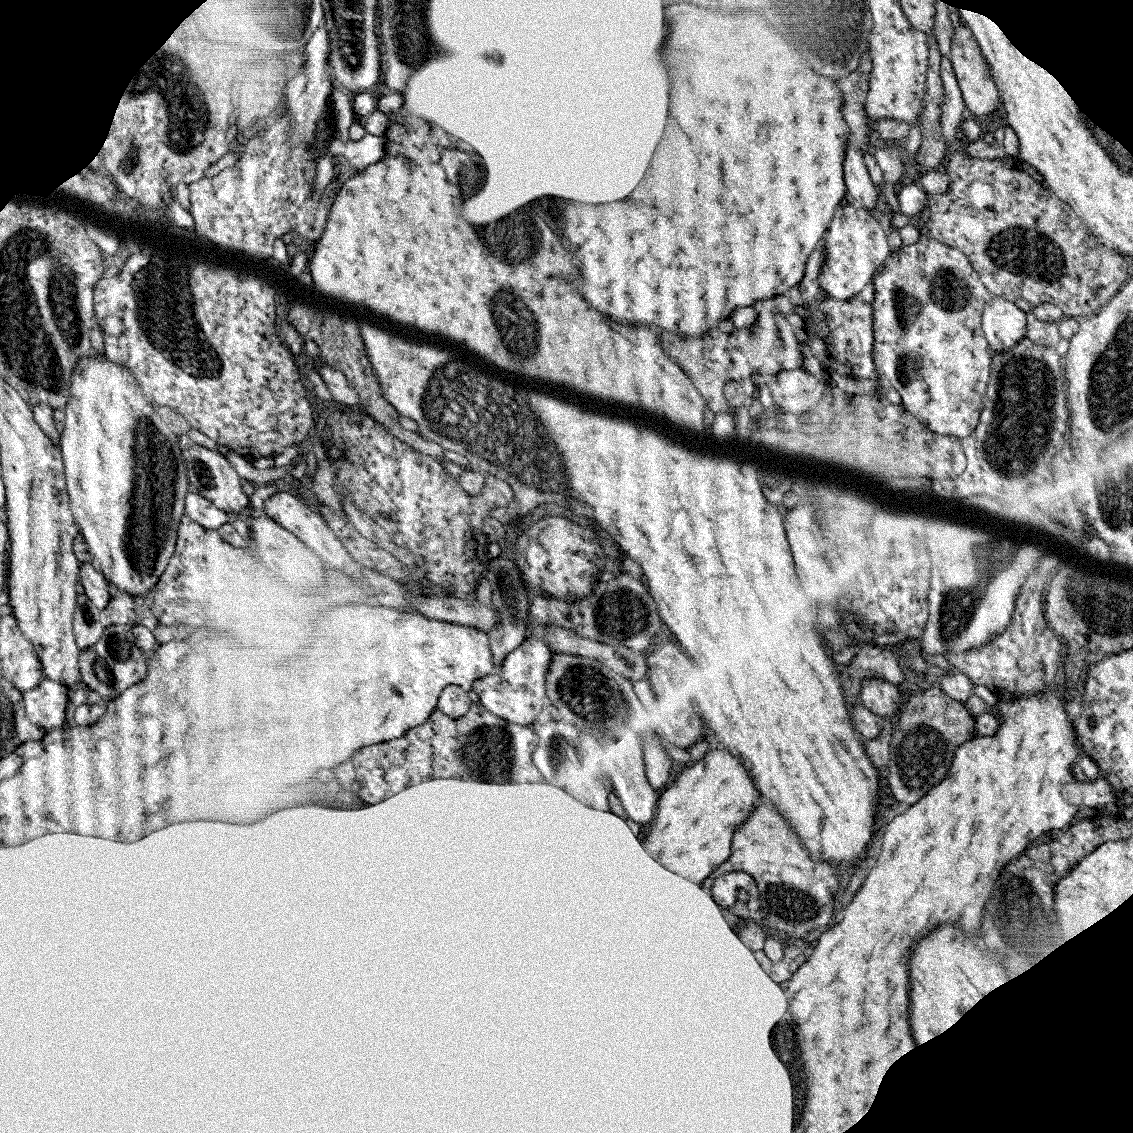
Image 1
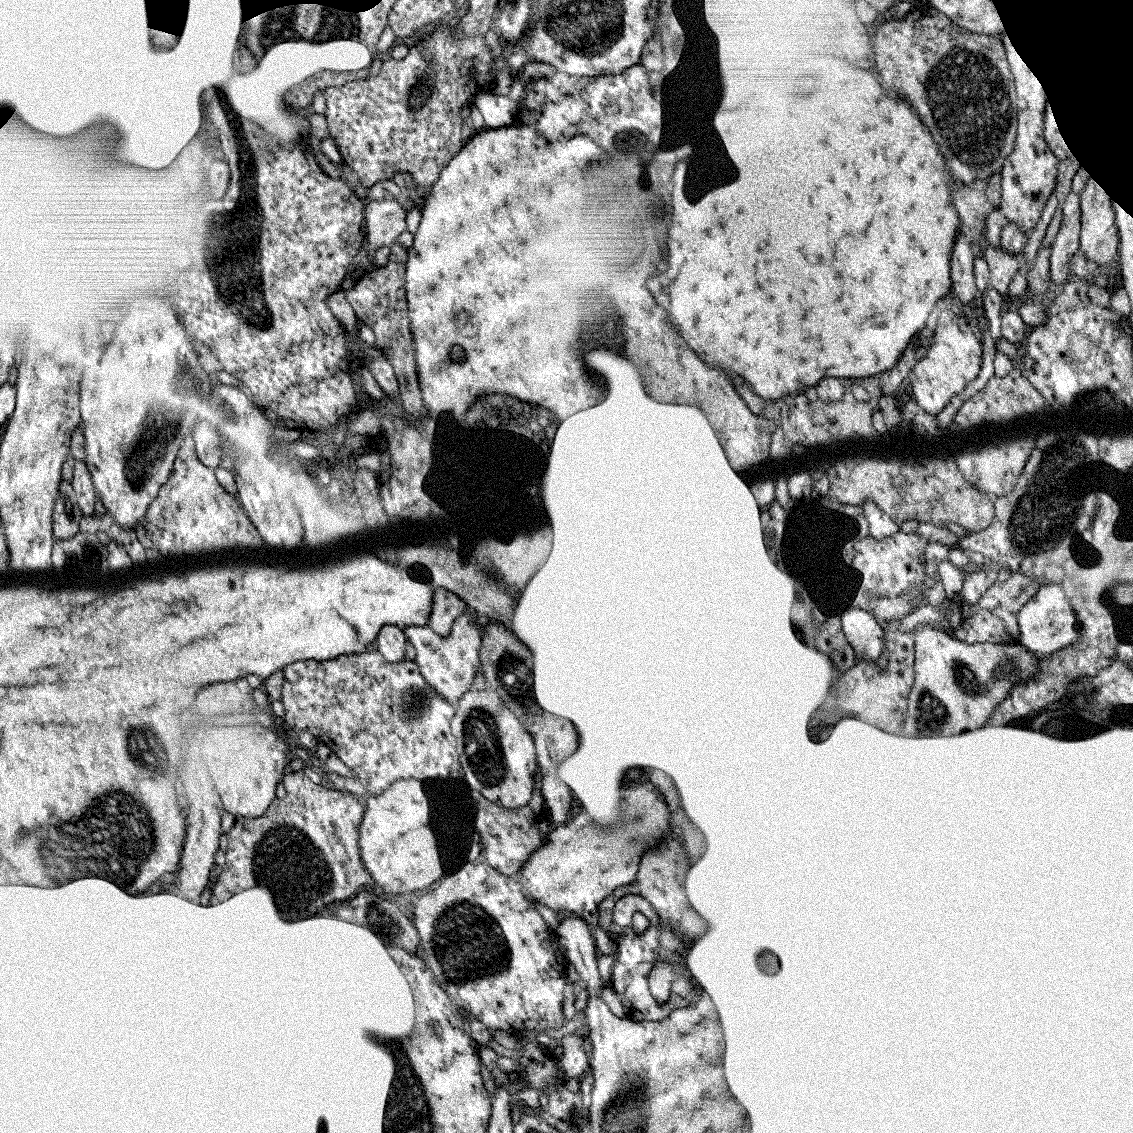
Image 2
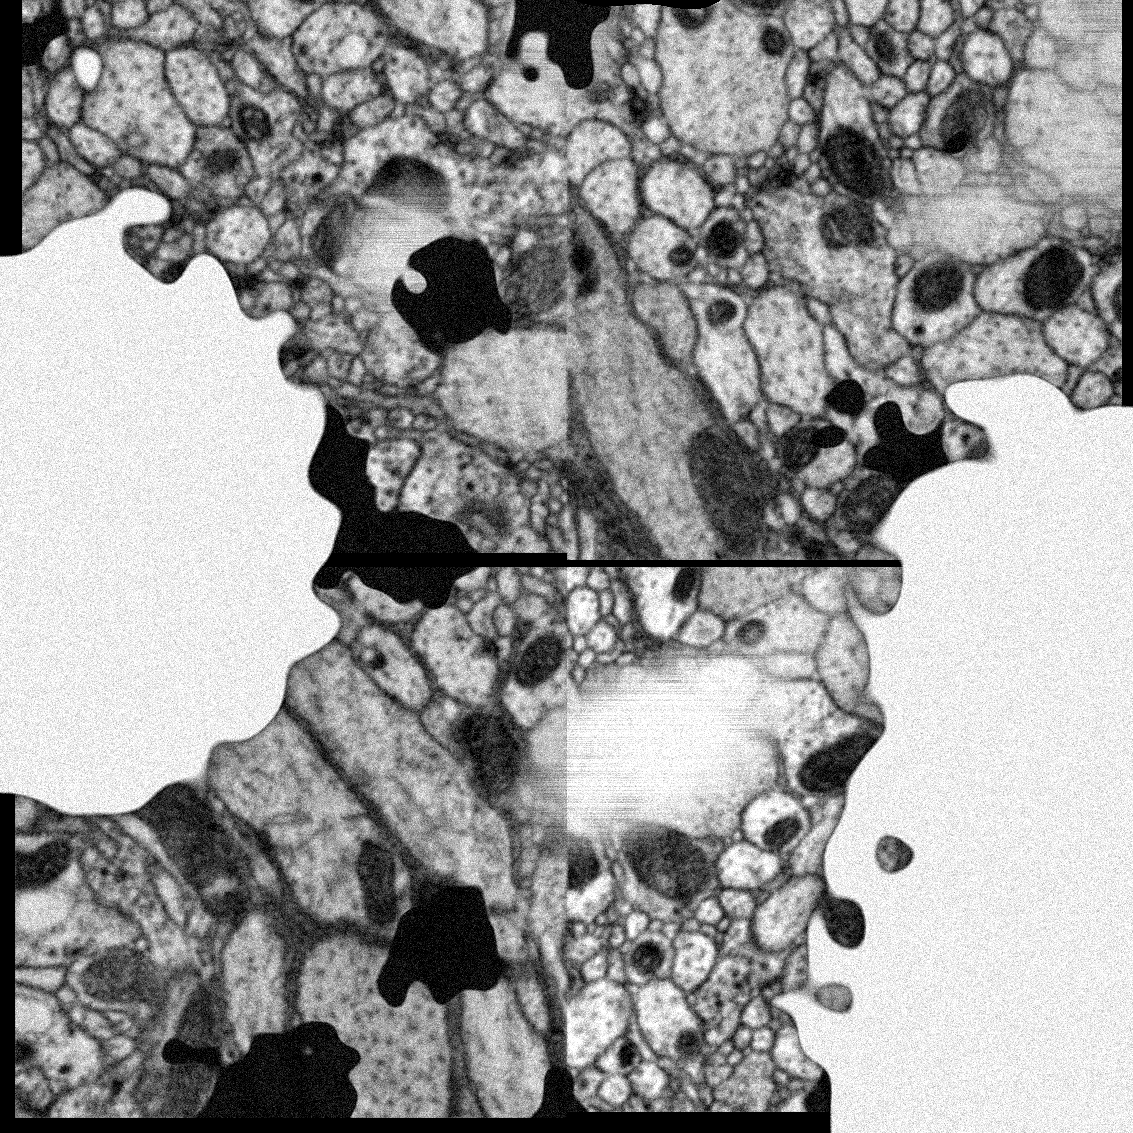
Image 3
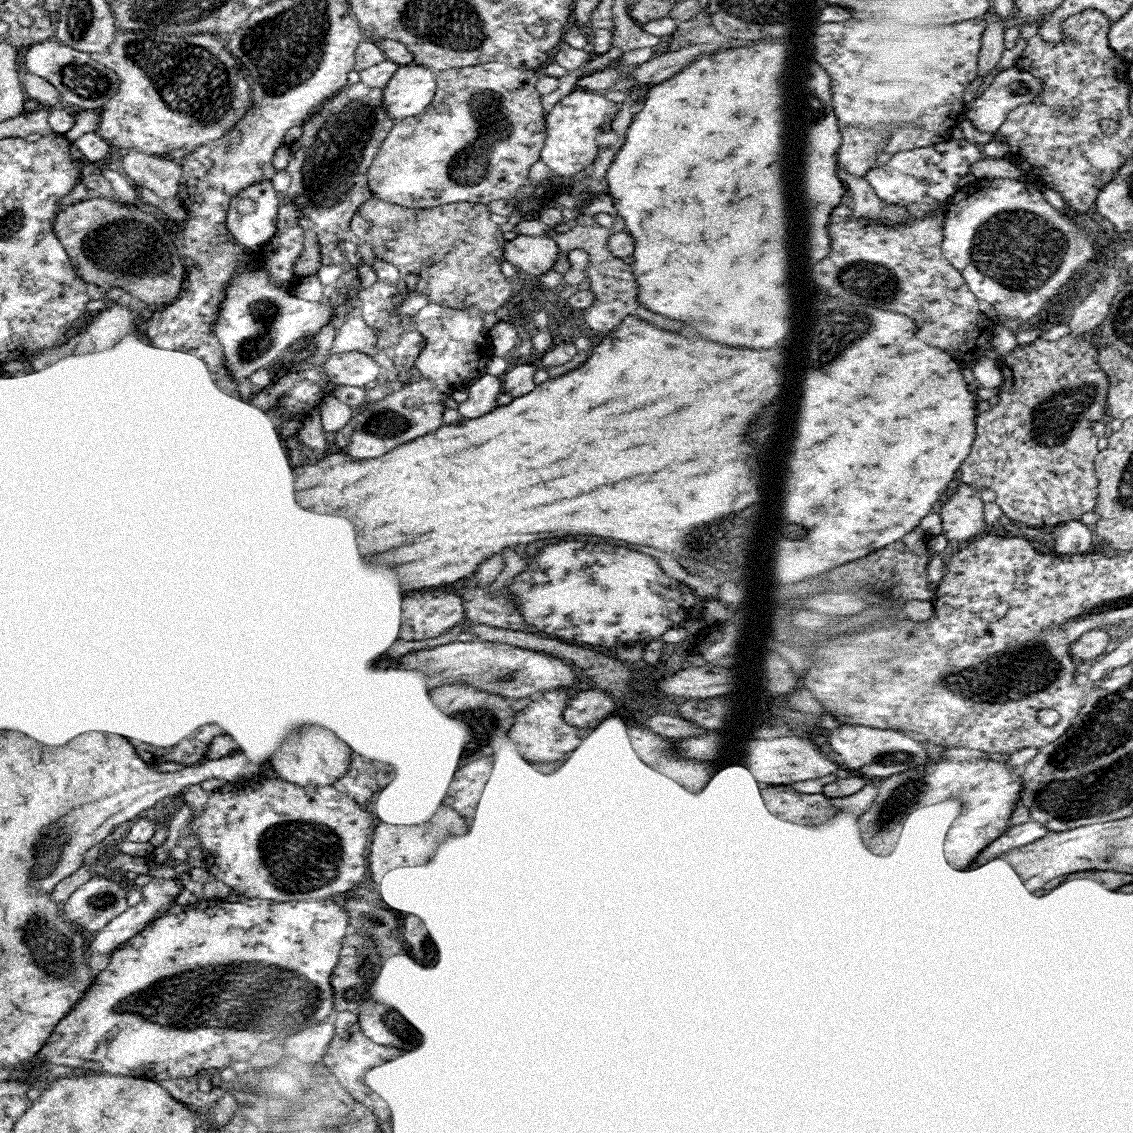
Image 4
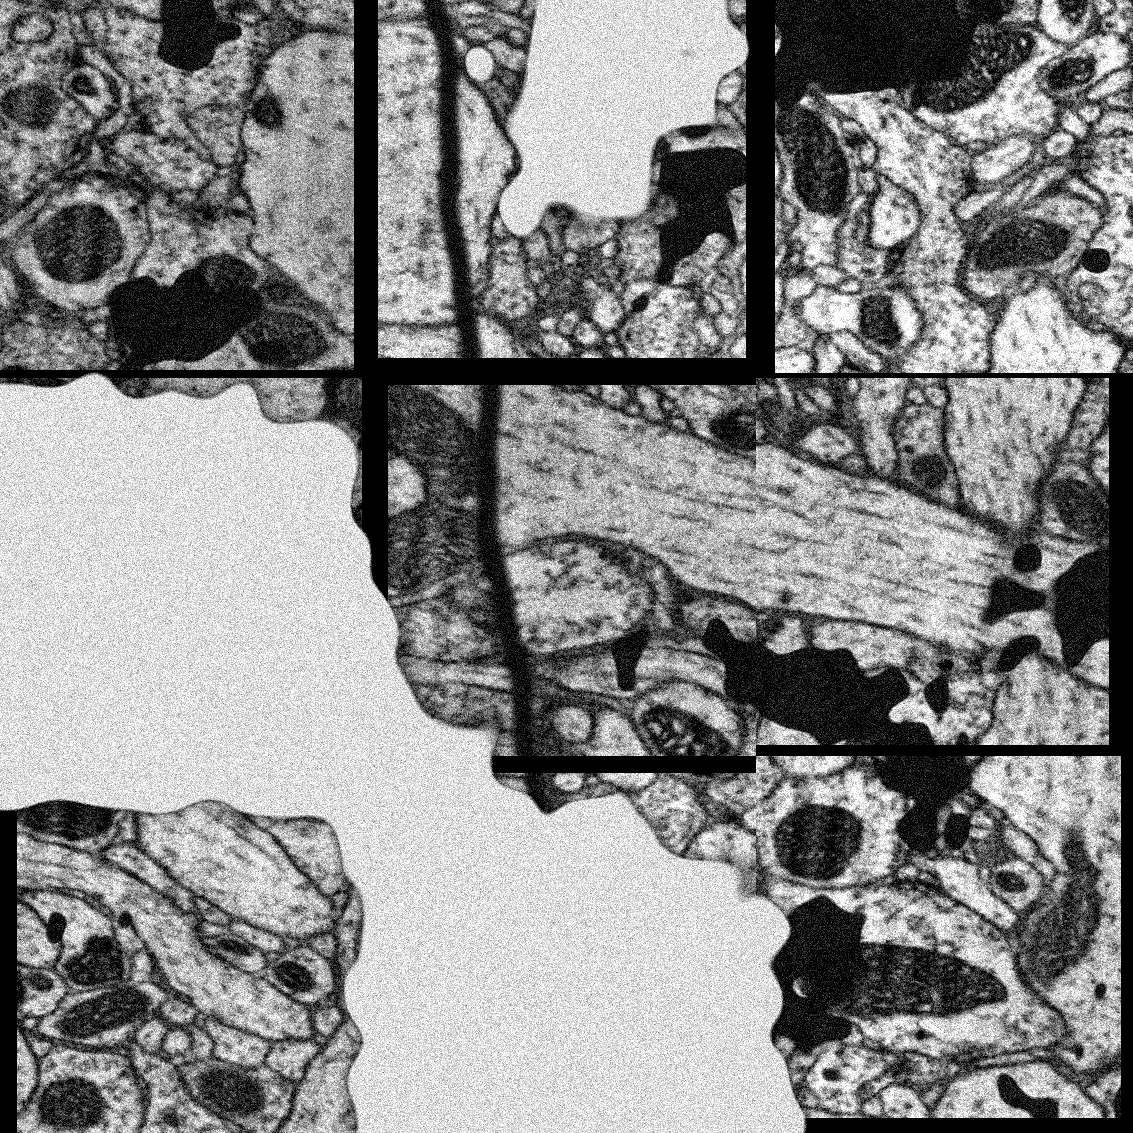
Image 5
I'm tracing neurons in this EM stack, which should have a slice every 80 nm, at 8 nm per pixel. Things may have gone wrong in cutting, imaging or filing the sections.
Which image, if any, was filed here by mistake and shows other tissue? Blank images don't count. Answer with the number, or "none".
3

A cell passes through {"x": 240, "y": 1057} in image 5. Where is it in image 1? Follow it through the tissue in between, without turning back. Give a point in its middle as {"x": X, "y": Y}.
{"x": 17, "y": 661}

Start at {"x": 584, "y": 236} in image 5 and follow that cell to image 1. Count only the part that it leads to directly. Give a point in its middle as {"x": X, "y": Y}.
{"x": 798, "y": 391}

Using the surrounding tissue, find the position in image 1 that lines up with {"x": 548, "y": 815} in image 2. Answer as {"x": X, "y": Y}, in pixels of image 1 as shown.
{"x": 628, "y": 816}

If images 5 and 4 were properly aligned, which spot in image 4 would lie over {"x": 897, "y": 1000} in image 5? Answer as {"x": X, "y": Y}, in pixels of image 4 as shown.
{"x": 221, "y": 1015}

